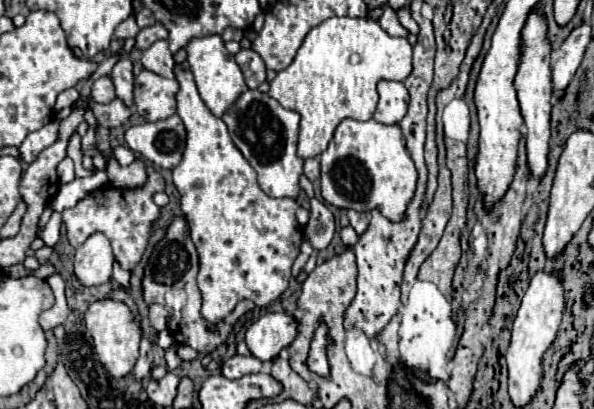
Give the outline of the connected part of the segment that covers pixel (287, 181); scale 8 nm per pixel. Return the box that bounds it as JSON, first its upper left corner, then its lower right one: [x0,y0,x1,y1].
[223,90,303,198]

